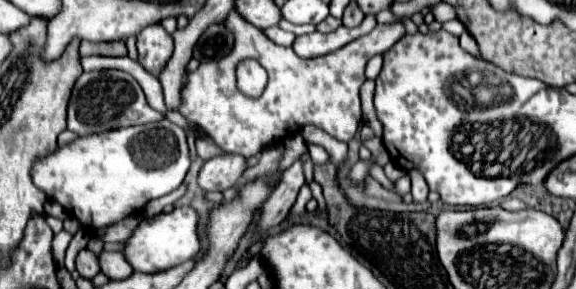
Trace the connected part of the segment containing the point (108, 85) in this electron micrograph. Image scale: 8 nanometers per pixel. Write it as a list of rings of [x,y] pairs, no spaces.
[[[100,70],[100,72],[84,72],[72,90],[72,98],[68,104],[68,130],[78,136],[108,132],[124,126],[158,122],[164,116],[148,106],[140,84],[122,70]]]

